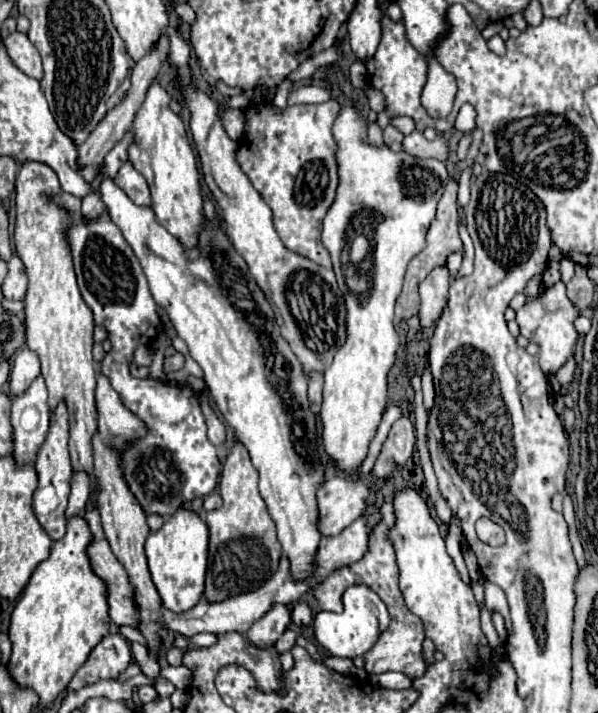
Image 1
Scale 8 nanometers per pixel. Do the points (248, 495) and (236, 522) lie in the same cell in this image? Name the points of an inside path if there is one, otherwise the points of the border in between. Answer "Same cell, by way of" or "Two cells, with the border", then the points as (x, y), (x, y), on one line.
Same cell, by way of (245, 508)

